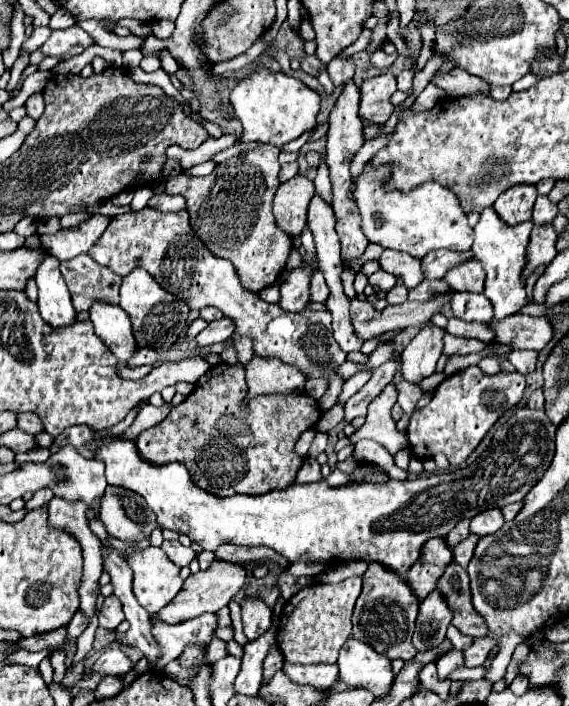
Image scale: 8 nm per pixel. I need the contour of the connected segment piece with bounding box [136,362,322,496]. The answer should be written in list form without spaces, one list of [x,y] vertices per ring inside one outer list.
[[[220,362],[194,384],[192,394],[160,424],[144,430],[136,446],[140,454],[154,464],[184,462],[192,480],[216,496],[264,494],[288,488],[304,464],[304,458],[294,452],[296,440],[318,422],[322,410],[318,402],[304,392],[292,396],[262,394],[248,398],[248,404],[240,408],[240,400],[246,396],[244,364],[228,366]]]

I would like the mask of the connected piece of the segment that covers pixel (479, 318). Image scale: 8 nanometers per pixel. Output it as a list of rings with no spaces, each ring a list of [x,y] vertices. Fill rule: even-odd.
[[[456,292],[456,296],[452,298],[452,310],[456,318],[468,322],[490,322],[494,318],[492,302],[484,294],[474,292]]]

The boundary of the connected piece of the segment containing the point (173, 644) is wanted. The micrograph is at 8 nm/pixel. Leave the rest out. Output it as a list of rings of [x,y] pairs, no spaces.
[[[216,614],[196,616],[192,620],[184,620],[180,624],[168,624],[162,620],[150,620],[152,636],[156,638],[160,656],[154,662],[156,670],[164,670],[164,666],[180,656],[186,644],[208,646],[212,630],[216,630]]]

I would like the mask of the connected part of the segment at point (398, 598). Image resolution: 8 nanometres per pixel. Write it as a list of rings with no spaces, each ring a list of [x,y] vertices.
[[[372,562],[364,574],[362,594],[358,596],[354,616],[352,616],[352,638],[370,644],[378,654],[388,656],[390,660],[402,658],[412,660],[418,650],[412,646],[412,632],[418,614],[418,598],[412,592],[410,584],[396,572],[384,568],[384,564]]]

